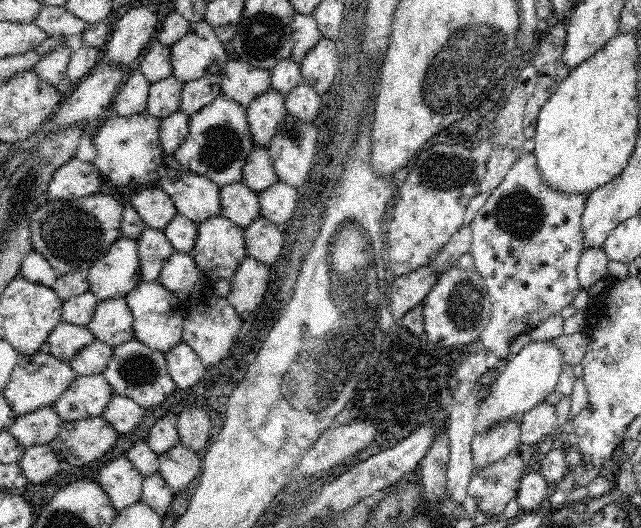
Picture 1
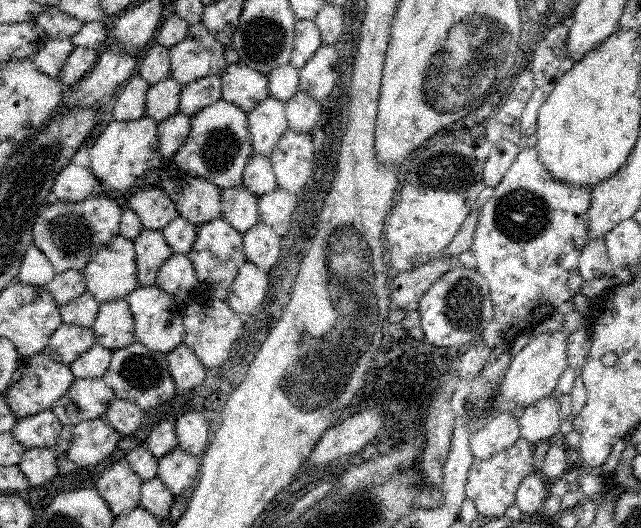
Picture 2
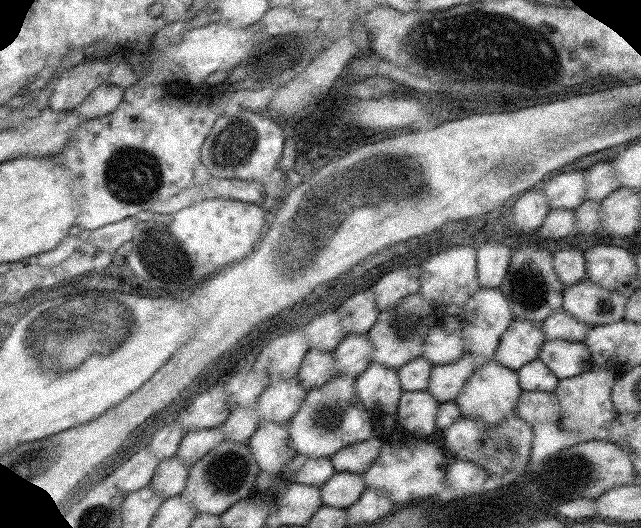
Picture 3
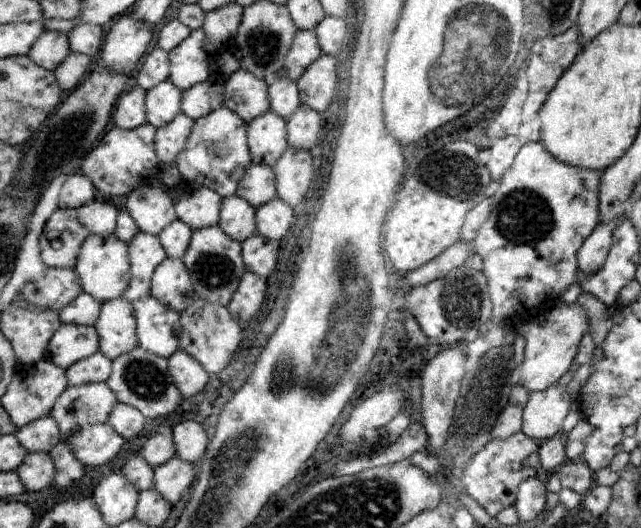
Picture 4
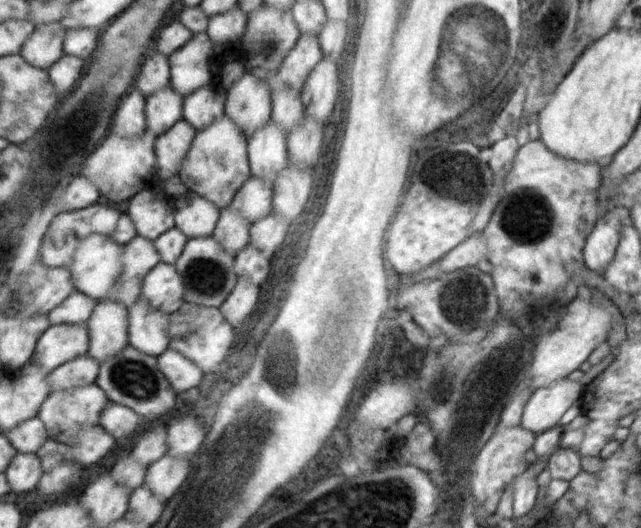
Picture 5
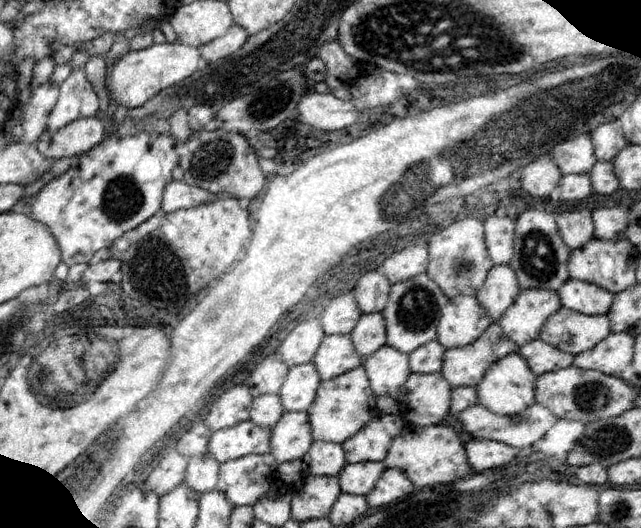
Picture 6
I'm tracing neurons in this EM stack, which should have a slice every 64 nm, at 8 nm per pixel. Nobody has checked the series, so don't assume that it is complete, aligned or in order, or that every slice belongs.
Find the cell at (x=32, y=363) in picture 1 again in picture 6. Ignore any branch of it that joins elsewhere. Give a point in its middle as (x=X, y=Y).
(x=635, y=308)

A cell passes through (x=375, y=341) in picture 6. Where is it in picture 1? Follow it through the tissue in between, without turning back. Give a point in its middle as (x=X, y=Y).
(x=240, y=204)

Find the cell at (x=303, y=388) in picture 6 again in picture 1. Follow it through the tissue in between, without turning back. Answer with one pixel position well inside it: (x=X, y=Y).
(x=266, y=114)

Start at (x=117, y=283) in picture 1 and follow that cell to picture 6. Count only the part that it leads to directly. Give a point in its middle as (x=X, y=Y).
(x=506, y=386)

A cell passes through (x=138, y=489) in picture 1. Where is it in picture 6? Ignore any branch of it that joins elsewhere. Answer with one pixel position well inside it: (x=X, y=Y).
(x=635, y=165)

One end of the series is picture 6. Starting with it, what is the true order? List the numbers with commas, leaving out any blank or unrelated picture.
6, 5, 4, 3, 2, 1

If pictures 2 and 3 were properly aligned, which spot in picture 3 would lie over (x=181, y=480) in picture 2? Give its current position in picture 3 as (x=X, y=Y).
(x=564, y=182)

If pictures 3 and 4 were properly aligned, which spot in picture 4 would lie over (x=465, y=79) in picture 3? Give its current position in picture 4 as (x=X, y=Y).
(x=323, y=499)

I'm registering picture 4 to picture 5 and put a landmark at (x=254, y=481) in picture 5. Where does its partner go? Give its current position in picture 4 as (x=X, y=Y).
(x=249, y=491)

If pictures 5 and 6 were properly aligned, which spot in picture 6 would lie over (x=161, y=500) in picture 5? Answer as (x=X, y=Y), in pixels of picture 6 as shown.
(x=588, y=139)

